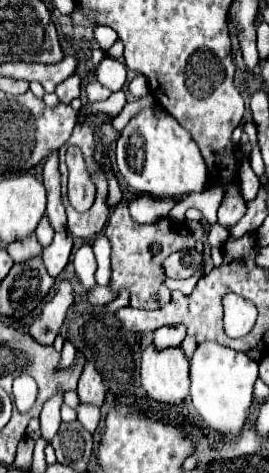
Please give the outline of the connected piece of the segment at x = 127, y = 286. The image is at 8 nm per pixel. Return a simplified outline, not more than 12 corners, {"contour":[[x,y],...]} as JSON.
{"contour":[[113,208],[113,292],[155,310],[171,300],[163,260],[195,240],[169,218],[137,224]]}

